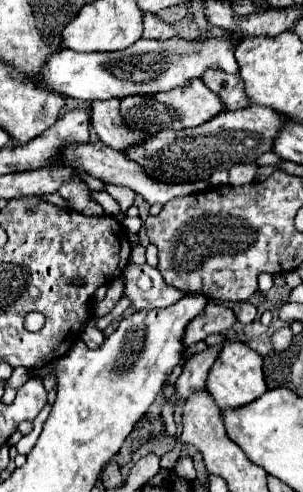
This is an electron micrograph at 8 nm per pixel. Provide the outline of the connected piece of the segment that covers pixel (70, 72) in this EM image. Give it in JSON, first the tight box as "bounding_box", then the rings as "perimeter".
{"bounding_box":[34,36,238,100],"perimeter":[[[228,36],[226,40],[222,38],[208,38],[202,44],[198,44],[198,40],[138,40],[136,44],[132,44],[126,50],[118,50],[118,52],[108,52],[108,54],[100,54],[100,52],[92,52],[92,54],[82,54],[82,52],[74,52],[68,48],[60,48],[56,52],[52,52],[44,66],[40,68],[34,84],[40,86],[42,90],[54,90],[56,94],[62,94],[66,98],[78,98],[78,100],[106,100],[106,98],[124,98],[130,94],[156,94],[162,90],[170,90],[176,86],[184,86],[190,82],[190,78],[200,78],[204,74],[206,68],[222,68],[228,74],[238,74],[238,62],[232,56],[234,50],[234,40],[236,36]]]}

